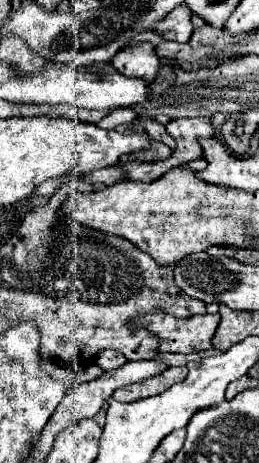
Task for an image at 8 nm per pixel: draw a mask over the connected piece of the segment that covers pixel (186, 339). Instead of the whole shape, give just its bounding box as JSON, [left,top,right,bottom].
[138,312,220,352]

